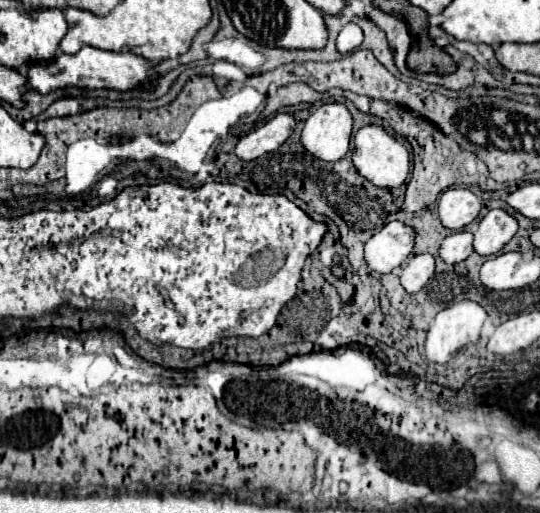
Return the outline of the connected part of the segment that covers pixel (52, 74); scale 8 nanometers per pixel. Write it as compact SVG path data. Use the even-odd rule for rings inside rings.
M83 45L75 55L61 53L59 57L53 57L49 65L29 65L27 69L27 87L39 93L49 93L51 89L59 87L87 87L87 89L117 89L127 91L135 85L147 83L151 77L151 69L147 67L147 61L133 53L115 53L115 51L103 51L95 49L91 45Z

